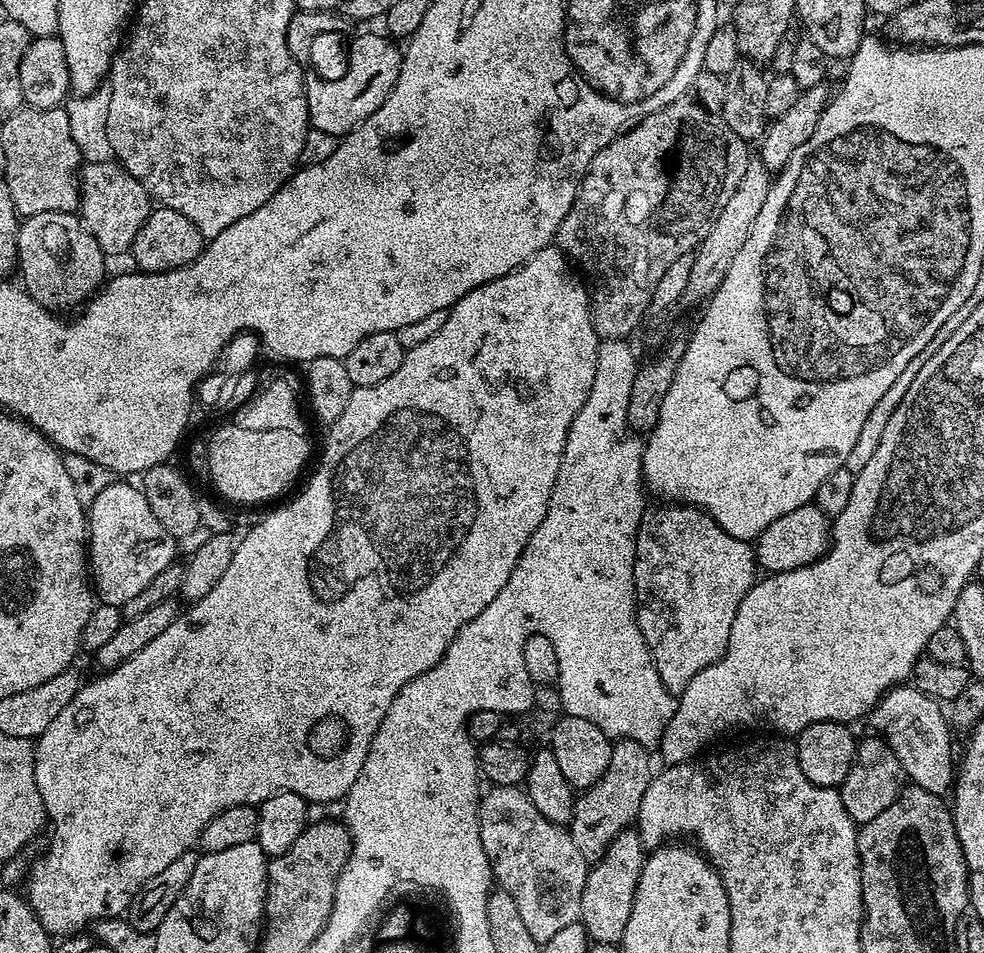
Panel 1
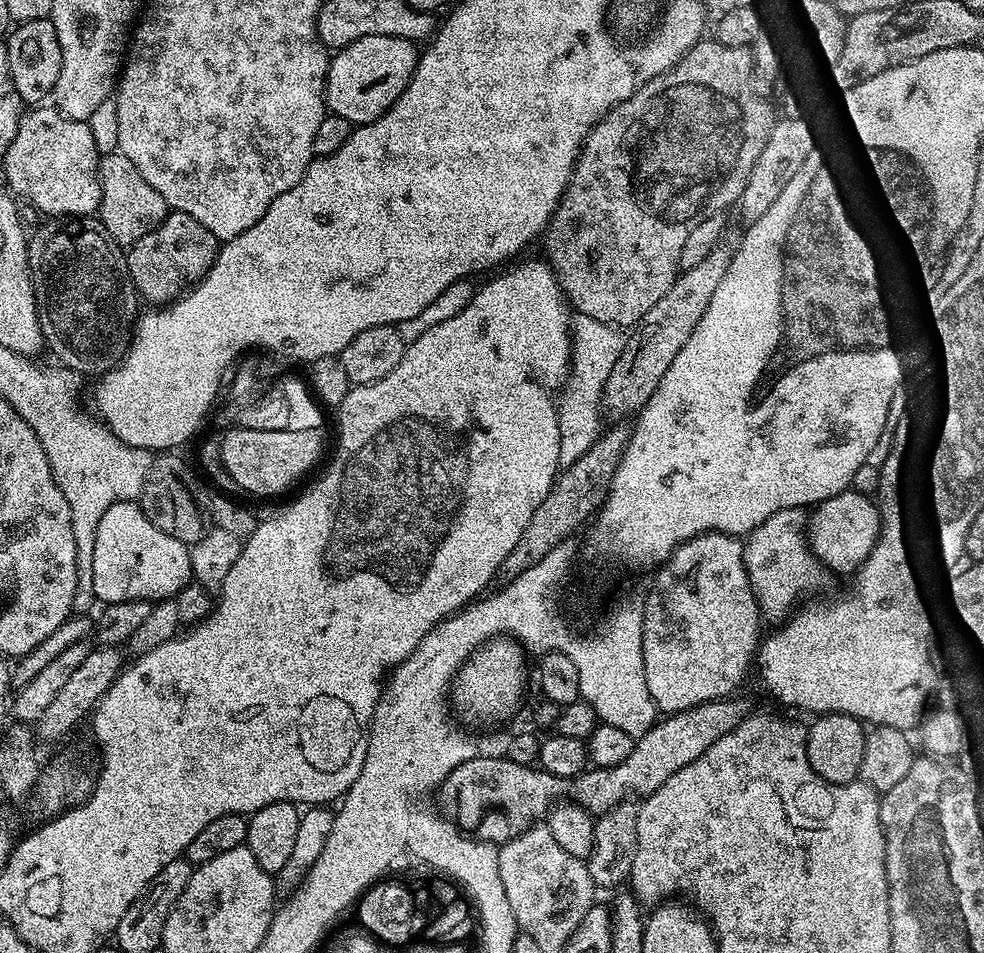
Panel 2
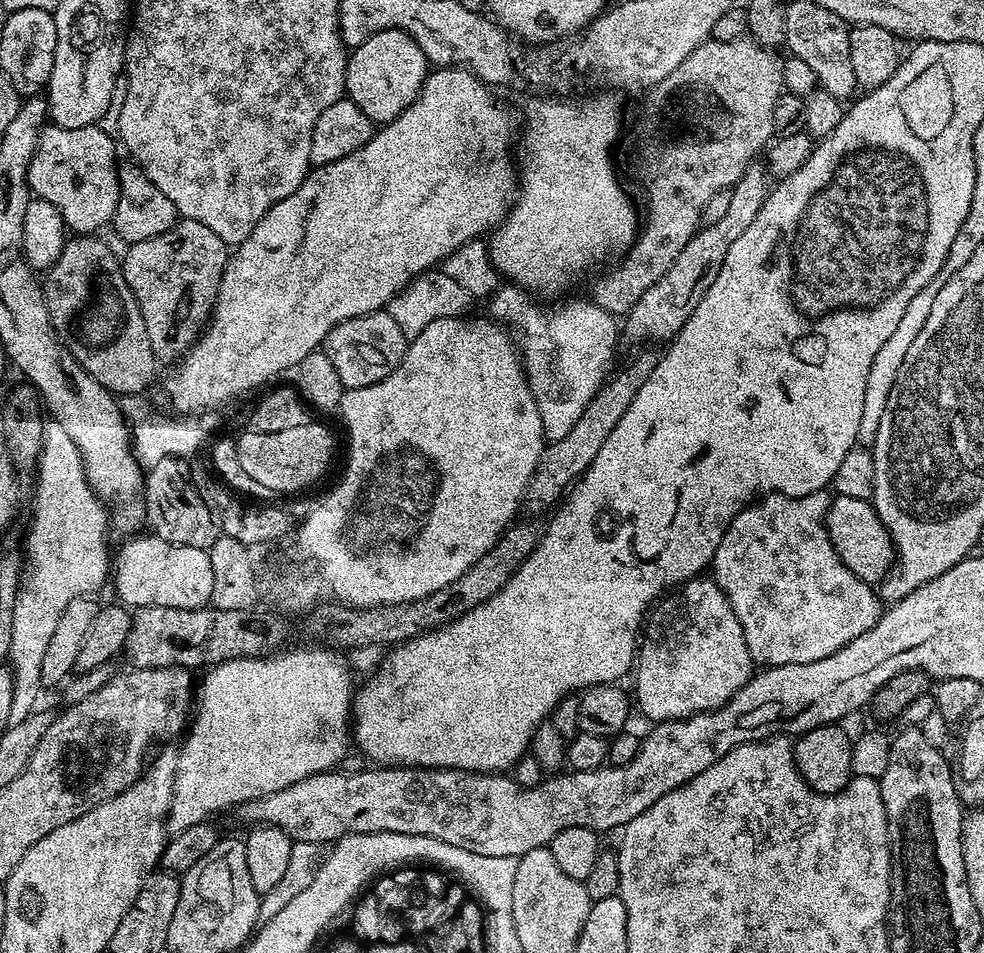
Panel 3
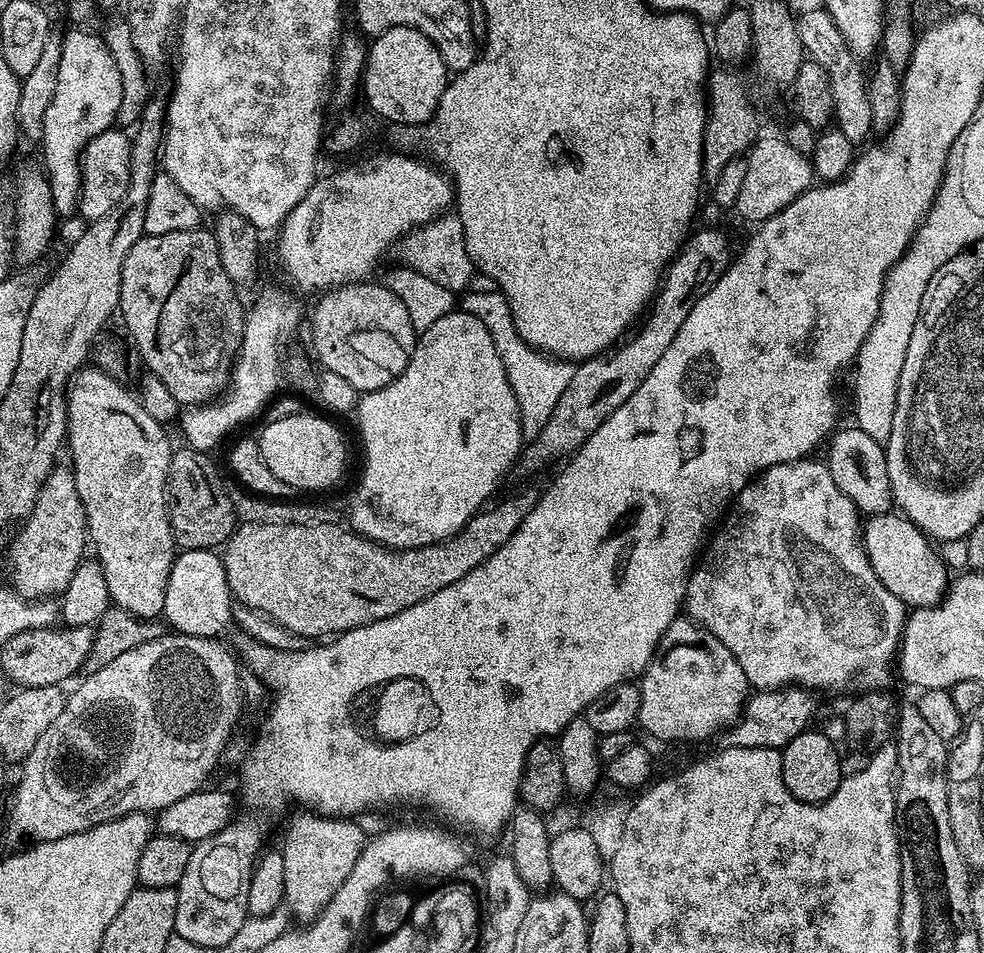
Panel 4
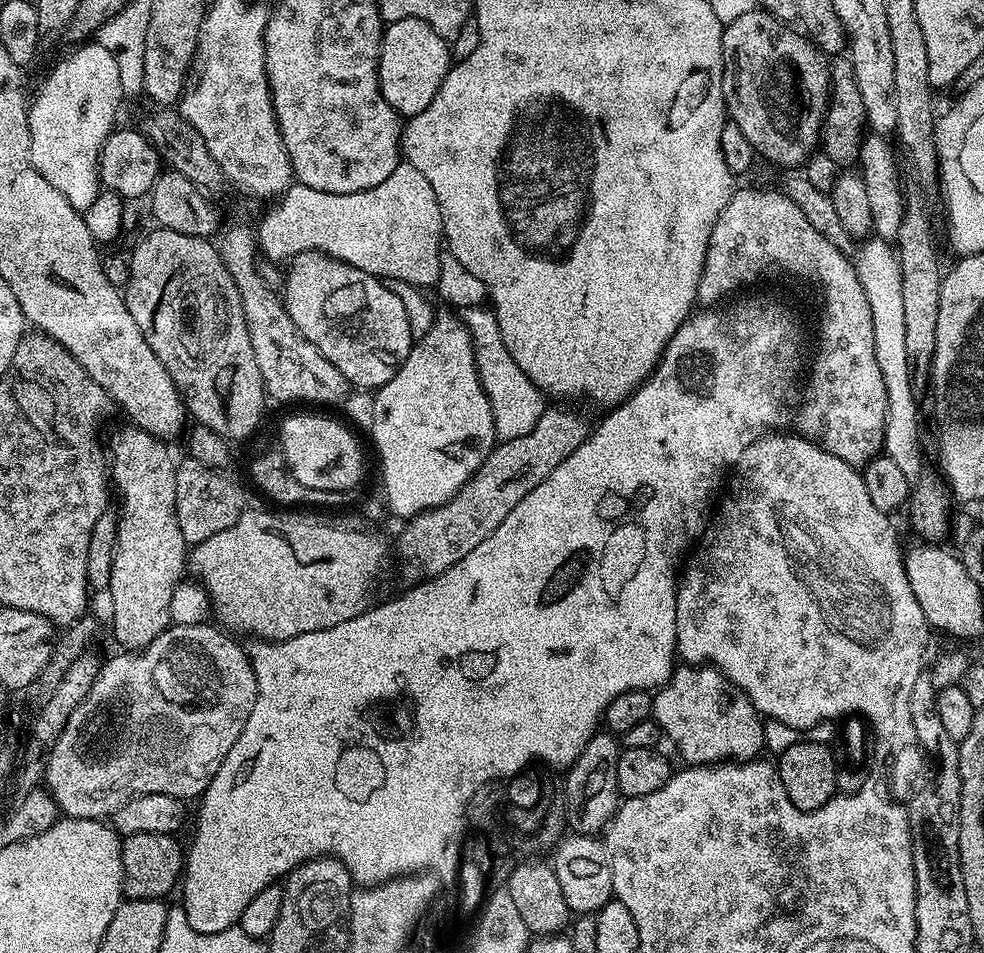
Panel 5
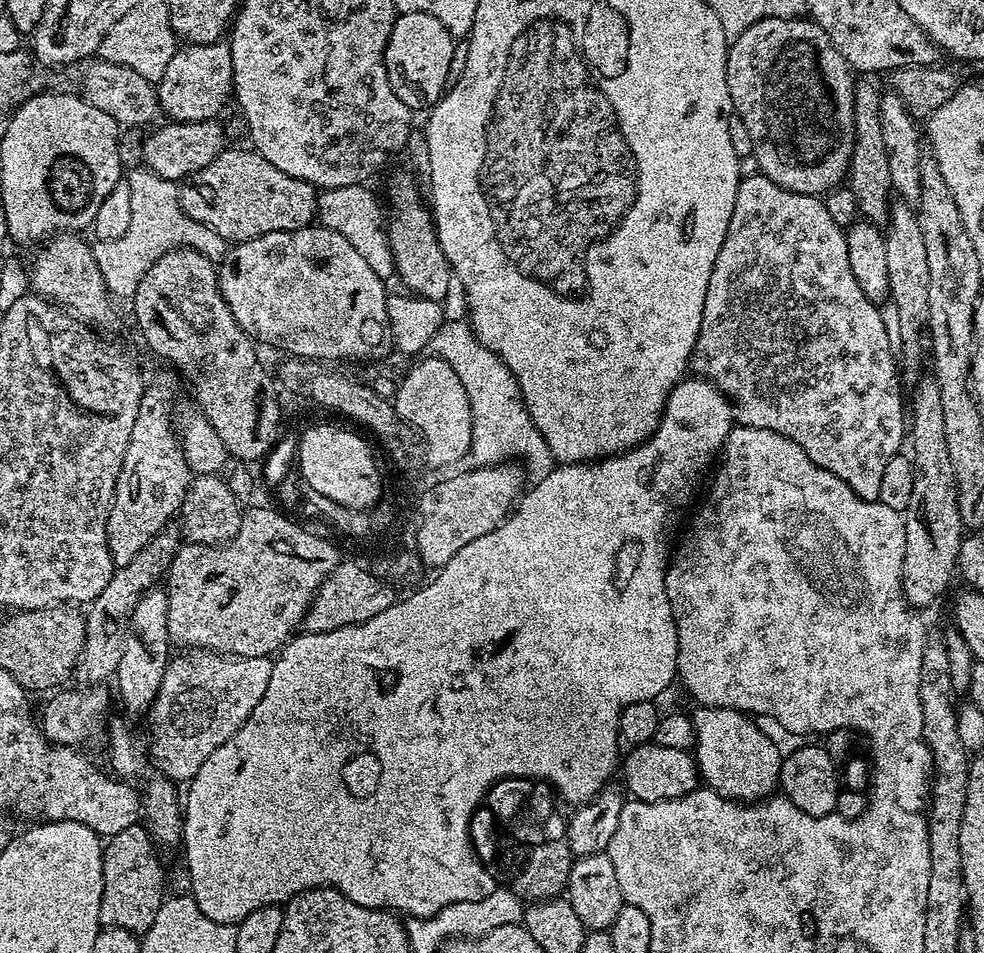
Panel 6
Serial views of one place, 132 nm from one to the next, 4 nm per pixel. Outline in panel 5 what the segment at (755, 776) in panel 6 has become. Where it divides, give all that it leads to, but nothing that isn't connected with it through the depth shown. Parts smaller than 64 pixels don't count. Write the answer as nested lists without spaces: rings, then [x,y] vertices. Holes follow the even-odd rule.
[[[711,666],[677,667],[672,679],[655,693],[651,719],[667,739],[672,739],[688,766],[711,766],[729,758],[736,762],[754,760],[766,748],[766,724],[759,710],[741,688]]]

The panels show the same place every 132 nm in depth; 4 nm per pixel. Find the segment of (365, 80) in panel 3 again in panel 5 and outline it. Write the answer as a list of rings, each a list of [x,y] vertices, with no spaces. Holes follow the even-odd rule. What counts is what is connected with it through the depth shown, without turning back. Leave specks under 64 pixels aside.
[[[402,18],[402,22],[394,22],[383,29],[380,38],[380,65],[378,78],[380,79],[380,89],[382,98],[390,102],[390,106],[395,112],[399,112],[401,117],[417,116],[434,102],[434,94],[442,86],[450,67],[450,44],[449,41],[442,39],[426,22],[418,18]]]

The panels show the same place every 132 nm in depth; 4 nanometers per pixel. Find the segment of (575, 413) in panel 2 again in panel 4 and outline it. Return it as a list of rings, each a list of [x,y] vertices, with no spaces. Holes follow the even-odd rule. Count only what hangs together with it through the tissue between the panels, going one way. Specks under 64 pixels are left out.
[[[480,288],[477,292],[468,290],[459,297],[459,311],[474,314],[474,318],[478,318],[478,322],[482,322],[482,326],[486,326],[486,330],[490,330],[492,341],[494,342],[494,350],[498,350],[498,354],[502,358],[502,366],[506,370],[506,378],[510,382],[510,386],[514,390],[514,398],[518,402],[518,410],[520,411],[520,434],[525,441],[531,442],[535,440],[536,435],[542,430],[542,426],[546,426],[546,422],[550,422],[550,414],[554,414],[554,406],[558,406],[558,398],[562,398],[562,390],[566,390],[566,386],[570,386],[570,378],[572,377],[574,368],[567,360],[558,360],[545,353],[539,352],[536,348],[531,348],[519,334],[516,333],[512,311],[508,308],[508,303],[503,292],[499,290],[491,290]]]

